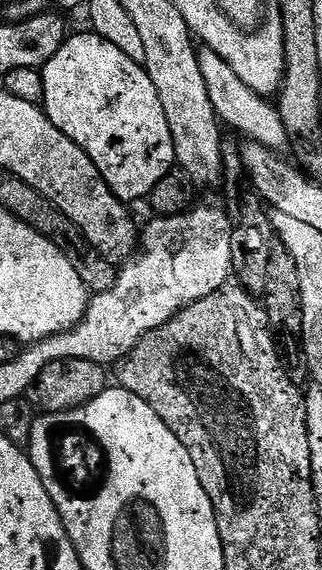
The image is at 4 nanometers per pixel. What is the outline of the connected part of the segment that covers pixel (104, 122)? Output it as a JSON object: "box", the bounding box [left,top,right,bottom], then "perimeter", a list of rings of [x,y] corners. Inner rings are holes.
{"box":[42,30,176,202],"perimeter":[[[85,30],[77,34],[69,35],[62,47],[58,50],[58,54],[54,54],[54,58],[50,58],[50,62],[44,65],[42,69],[44,73],[44,103],[42,105],[44,112],[50,118],[50,122],[54,122],[54,126],[58,126],[58,130],[62,130],[62,134],[66,134],[66,138],[70,138],[78,146],[82,146],[82,150],[86,150],[86,154],[94,162],[94,166],[102,174],[104,181],[110,186],[110,190],[117,198],[125,202],[133,202],[132,200],[140,200],[151,197],[154,186],[158,186],[158,182],[162,182],[162,178],[167,172],[173,171],[176,164],[176,155],[174,154],[174,142],[170,138],[170,125],[166,122],[166,114],[162,114],[162,102],[158,102],[158,90],[154,90],[154,82],[150,82],[148,71],[145,70],[143,64],[135,64],[130,58],[126,58],[126,54],[122,54],[122,50],[118,50],[118,46],[114,46],[110,42],[106,42],[106,38],[96,35],[91,30]]]}

